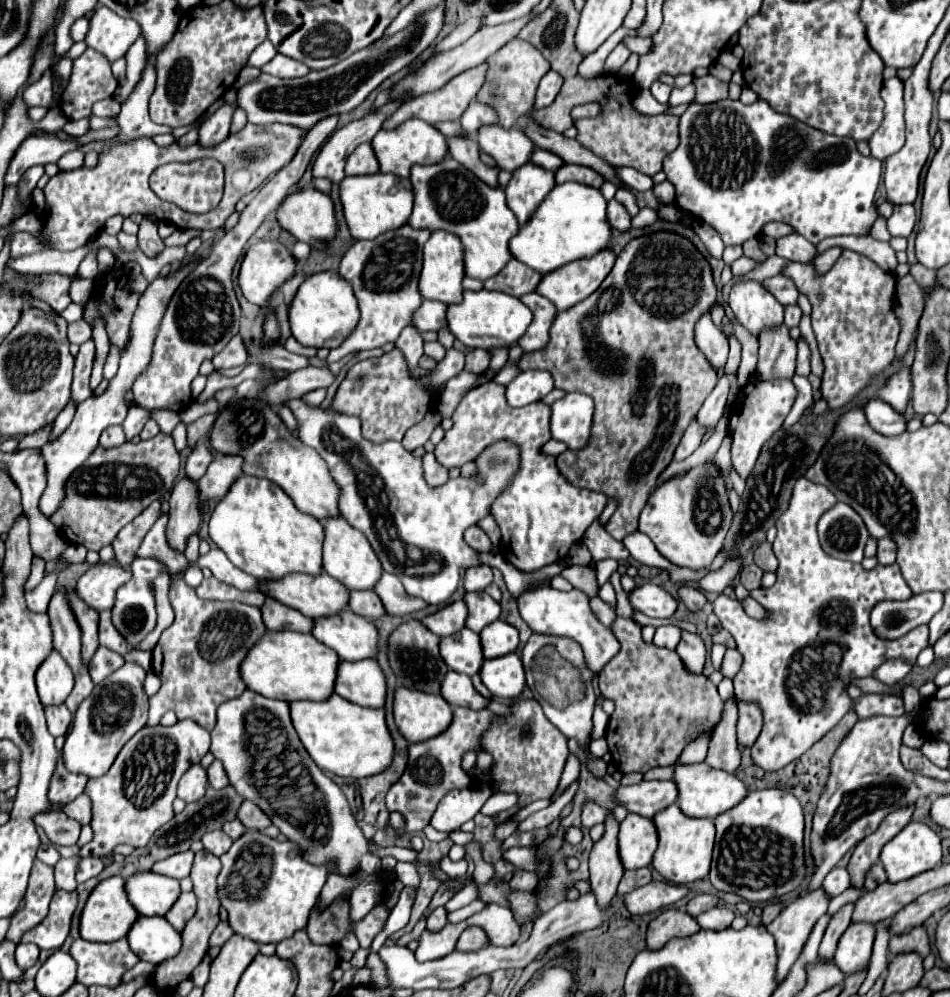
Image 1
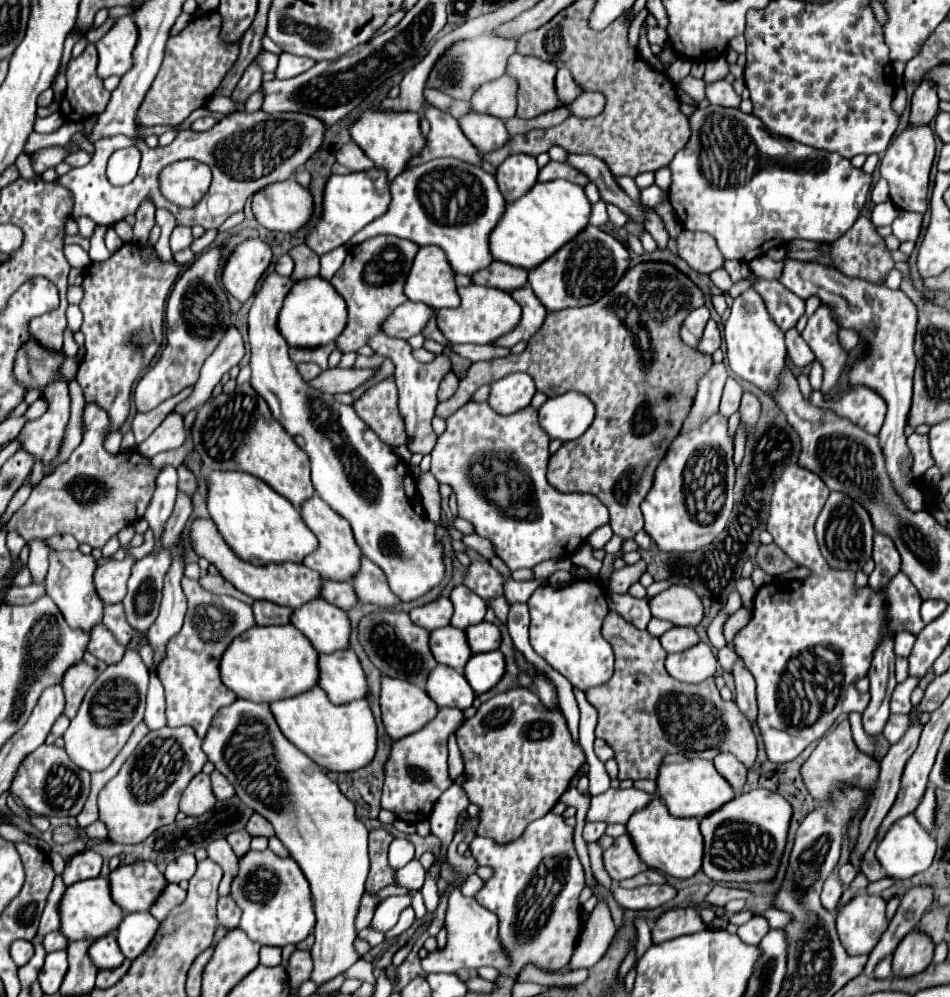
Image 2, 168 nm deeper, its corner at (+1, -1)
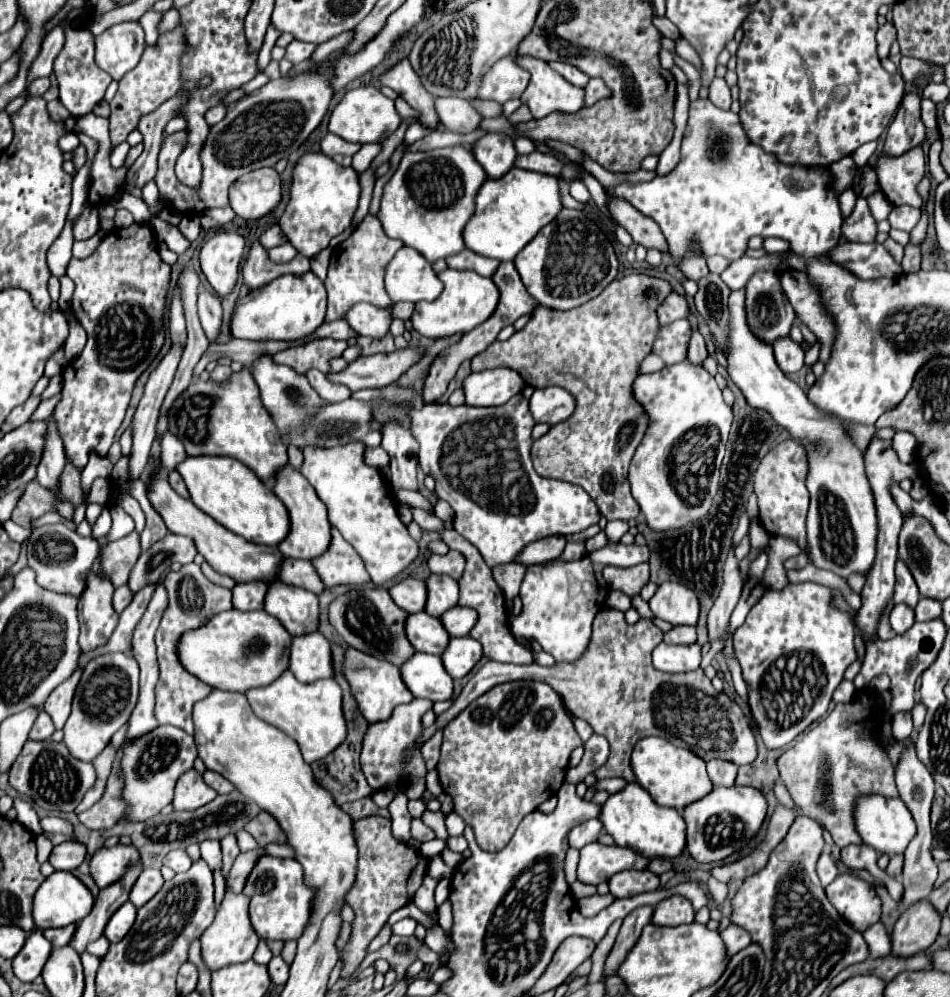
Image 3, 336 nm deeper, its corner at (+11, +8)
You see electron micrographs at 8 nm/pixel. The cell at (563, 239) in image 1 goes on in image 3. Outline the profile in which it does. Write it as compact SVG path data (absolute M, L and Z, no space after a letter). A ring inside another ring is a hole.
M513 167L501 179L487 179L475 199L475 215L467 223L463 237L465 247L497 261L513 261L517 253L539 233L541 227L551 223L561 213L559 177L545 173L521 171Z

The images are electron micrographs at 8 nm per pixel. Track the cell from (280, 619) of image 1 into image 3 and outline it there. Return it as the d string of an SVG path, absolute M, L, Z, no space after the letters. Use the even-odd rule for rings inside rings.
M261 581L237 583L233 587L233 607L239 611L255 611L265 607L267 585Z

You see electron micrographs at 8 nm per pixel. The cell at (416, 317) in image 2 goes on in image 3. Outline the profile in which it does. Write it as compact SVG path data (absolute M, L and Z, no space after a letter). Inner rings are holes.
M355 305L347 313L347 323L359 333L367 337L385 337L389 333L393 321L393 305L389 309L377 309L375 305Z

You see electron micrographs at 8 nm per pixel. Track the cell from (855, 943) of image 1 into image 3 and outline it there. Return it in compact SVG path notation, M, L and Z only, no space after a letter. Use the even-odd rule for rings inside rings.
M845 873L827 885L825 893L841 917L845 917L845 921L849 921L857 931L863 933L869 925L879 921L881 899L867 881Z

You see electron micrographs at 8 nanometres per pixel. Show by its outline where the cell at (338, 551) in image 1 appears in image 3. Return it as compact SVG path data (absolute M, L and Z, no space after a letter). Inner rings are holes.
M287 465L285 469L281 469L281 473L277 473L273 491L285 503L285 507L289 509L289 517L291 517L291 531L289 531L287 539L281 541L279 551L285 557L291 557L291 559L313 561L313 557L321 557L321 553L325 553L325 549L329 549L331 523L329 523L329 517L327 517L325 503L317 497L311 483L297 469Z

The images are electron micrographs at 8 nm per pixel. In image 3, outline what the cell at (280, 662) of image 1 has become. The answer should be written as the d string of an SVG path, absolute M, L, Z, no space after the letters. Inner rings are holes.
M225 611L195 631L189 631L179 641L179 659L189 673L221 691L245 693L255 687L273 683L289 665L289 631L265 611Z

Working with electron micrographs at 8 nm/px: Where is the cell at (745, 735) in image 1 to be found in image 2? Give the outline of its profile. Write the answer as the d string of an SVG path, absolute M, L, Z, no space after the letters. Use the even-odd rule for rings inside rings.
M741 658L735 660L733 664L733 678L735 678L735 702L739 706L739 710L749 718L755 720L757 718L757 700L755 700L755 680L751 678L751 672L747 670L747 666L743 664Z

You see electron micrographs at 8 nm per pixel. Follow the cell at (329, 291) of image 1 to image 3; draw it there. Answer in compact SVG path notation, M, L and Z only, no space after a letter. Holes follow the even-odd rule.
M309 273L303 275L283 275L269 285L249 291L243 299L237 301L235 315L231 321L231 333L237 339L253 341L297 341L305 339L323 325L327 313L327 293L323 281Z

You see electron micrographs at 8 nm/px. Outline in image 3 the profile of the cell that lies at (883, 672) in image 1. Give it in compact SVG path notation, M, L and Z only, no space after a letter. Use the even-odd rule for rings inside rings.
M895 605L893 611L889 613L889 623L891 623L891 629L893 629L897 635L905 633L905 631L915 623L913 609L907 607L907 605Z

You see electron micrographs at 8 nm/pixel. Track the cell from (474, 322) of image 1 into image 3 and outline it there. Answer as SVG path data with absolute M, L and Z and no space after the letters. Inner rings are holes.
M447 269L439 273L439 279L443 281L445 289L443 293L431 301L431 303L417 303L413 313L413 327L425 337L439 339L439 337L451 337L451 335L465 335L473 331L477 325L487 321L493 315L493 309L499 301L499 289L489 277L481 277L475 271L455 271Z

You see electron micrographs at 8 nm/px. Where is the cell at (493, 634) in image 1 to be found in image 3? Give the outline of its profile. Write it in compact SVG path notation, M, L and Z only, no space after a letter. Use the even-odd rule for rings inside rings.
M453 607L445 613L445 617L441 617L441 623L445 625L447 633L451 637L467 637L473 629L473 625L477 623L477 611L469 609L469 607Z

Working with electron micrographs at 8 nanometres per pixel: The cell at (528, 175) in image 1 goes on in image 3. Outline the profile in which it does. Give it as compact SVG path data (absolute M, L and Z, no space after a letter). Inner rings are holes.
M487 133L473 145L473 155L489 177L503 177L517 159L513 139L503 133Z

